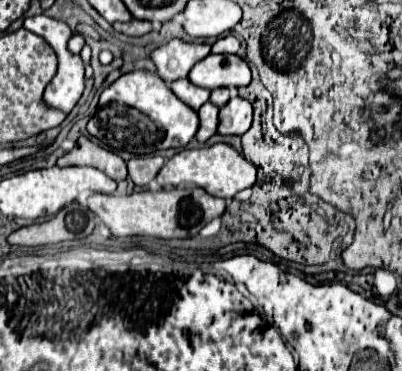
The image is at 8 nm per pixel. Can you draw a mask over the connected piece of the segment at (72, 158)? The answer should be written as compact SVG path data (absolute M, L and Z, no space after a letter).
M79 137L77 145L69 153L65 153L63 157L57 159L57 165L59 167L89 165L89 167L101 169L107 177L111 177L117 183L127 179L127 165L125 165L125 161L117 153L99 147L97 143L89 141L87 137Z

